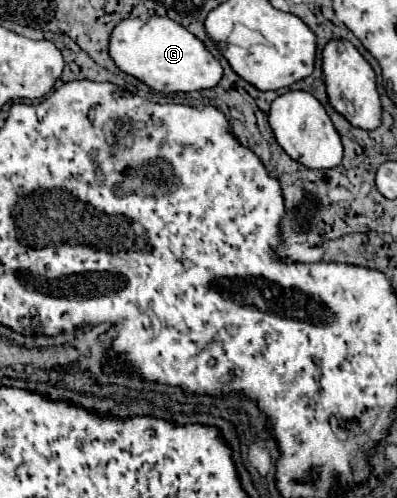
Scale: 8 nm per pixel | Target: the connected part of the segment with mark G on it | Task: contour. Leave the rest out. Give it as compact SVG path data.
M161 16L121 20L111 32L109 56L125 74L167 94L215 88L223 76L221 64L209 54L201 40L177 22Z

